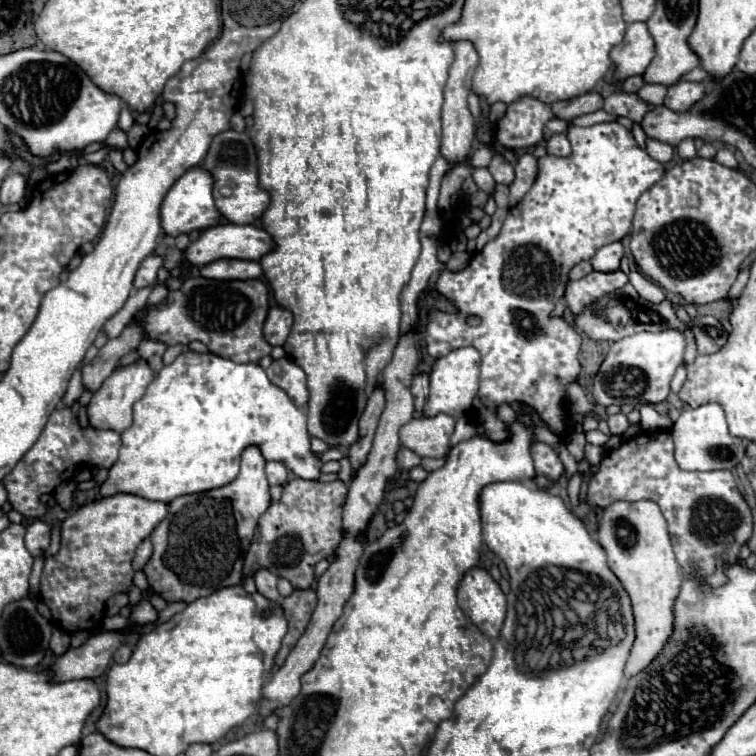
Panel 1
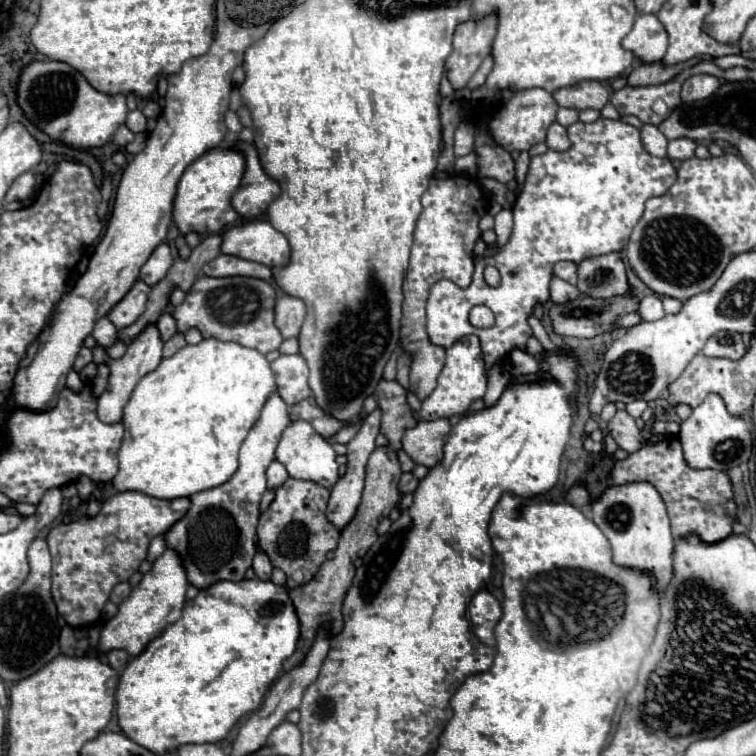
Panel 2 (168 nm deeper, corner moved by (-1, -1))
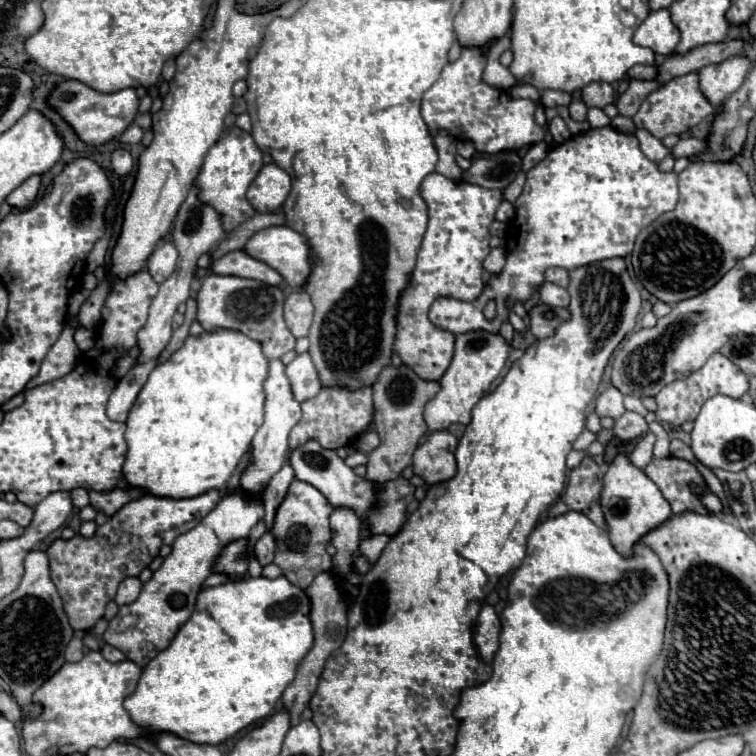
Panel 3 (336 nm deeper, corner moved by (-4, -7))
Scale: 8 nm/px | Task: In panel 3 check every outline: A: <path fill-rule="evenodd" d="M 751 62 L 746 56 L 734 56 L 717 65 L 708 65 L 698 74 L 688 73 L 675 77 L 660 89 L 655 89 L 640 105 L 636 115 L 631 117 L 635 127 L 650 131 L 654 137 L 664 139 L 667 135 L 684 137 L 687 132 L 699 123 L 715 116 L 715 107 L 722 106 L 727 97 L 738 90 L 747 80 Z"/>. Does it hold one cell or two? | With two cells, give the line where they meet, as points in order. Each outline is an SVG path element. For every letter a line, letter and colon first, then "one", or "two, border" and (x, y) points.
A: two, border (697, 74), (699, 90), (715, 106)

